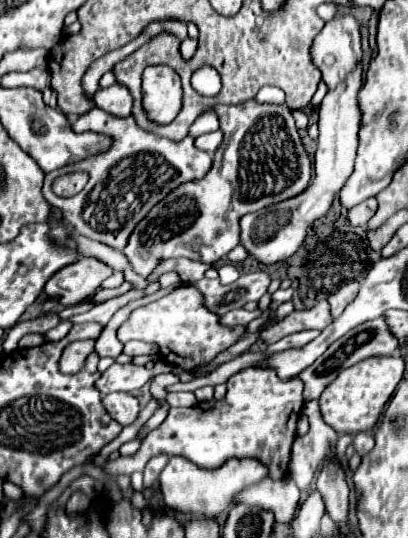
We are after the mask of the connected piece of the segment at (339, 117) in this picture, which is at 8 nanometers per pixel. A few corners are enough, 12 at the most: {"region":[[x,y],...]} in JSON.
{"region":[[335,16],[311,56],[329,86],[319,106],[315,178],[245,214],[241,246],[283,262],[353,172],[361,34]]}

